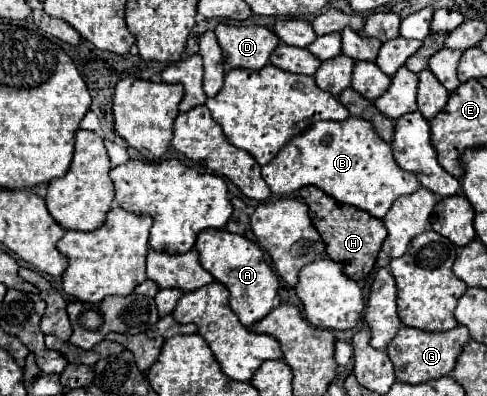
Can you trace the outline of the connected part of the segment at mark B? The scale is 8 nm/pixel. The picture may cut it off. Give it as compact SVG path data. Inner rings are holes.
M348 117L344 121L320 121L308 131L298 133L270 163L262 167L262 179L276 195L294 193L306 185L320 187L336 201L354 205L378 219L388 213L390 205L398 197L414 193L420 185L416 175L398 167L392 157L390 143L380 141L374 127L358 117Z

